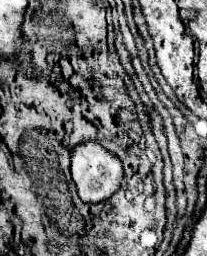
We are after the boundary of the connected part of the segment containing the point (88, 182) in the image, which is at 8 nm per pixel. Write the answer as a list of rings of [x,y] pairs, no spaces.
[[[87,140],[71,150],[71,174],[83,202],[103,202],[119,190],[123,164],[101,142]]]

